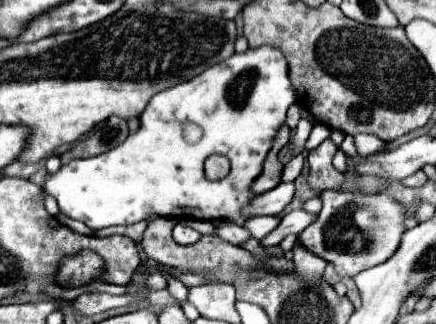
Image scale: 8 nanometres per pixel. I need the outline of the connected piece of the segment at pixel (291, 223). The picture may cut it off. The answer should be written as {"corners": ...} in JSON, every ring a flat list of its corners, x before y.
{"corners":[[304,209,292,211,292,213,288,213,288,215,282,217,278,229,274,229,268,237,262,239,262,245,264,245,264,247,280,245,280,241,282,241,286,235,290,235,290,233,298,235,298,233,302,233,302,231,304,231,310,223,314,223,314,221,316,221,316,215,314,215,314,213,308,213,308,211,304,211]]}

